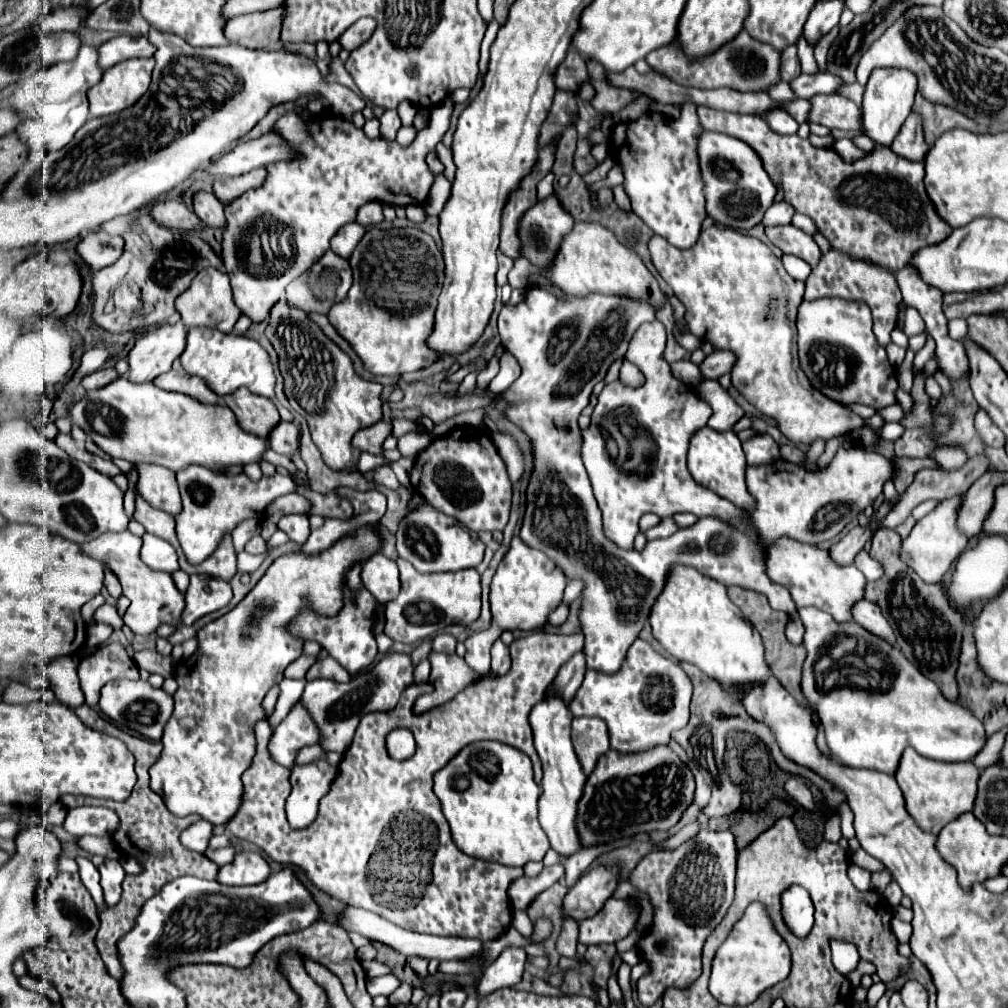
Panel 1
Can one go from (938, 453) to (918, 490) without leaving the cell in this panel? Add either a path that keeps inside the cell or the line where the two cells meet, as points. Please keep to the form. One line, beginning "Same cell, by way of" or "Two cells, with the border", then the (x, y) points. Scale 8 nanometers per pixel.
Two cells, with the border (937, 468), (945, 473), (958, 471), (963, 465), (968, 463), (969, 459)

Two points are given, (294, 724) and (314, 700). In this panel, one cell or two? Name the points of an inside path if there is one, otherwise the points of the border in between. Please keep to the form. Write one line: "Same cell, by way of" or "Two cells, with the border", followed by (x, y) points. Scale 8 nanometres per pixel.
Two cells, with the border (301, 700), (302, 704), (305, 704), (308, 712), (313, 716), (315, 723), (319, 726), (322, 733), (320, 744)

